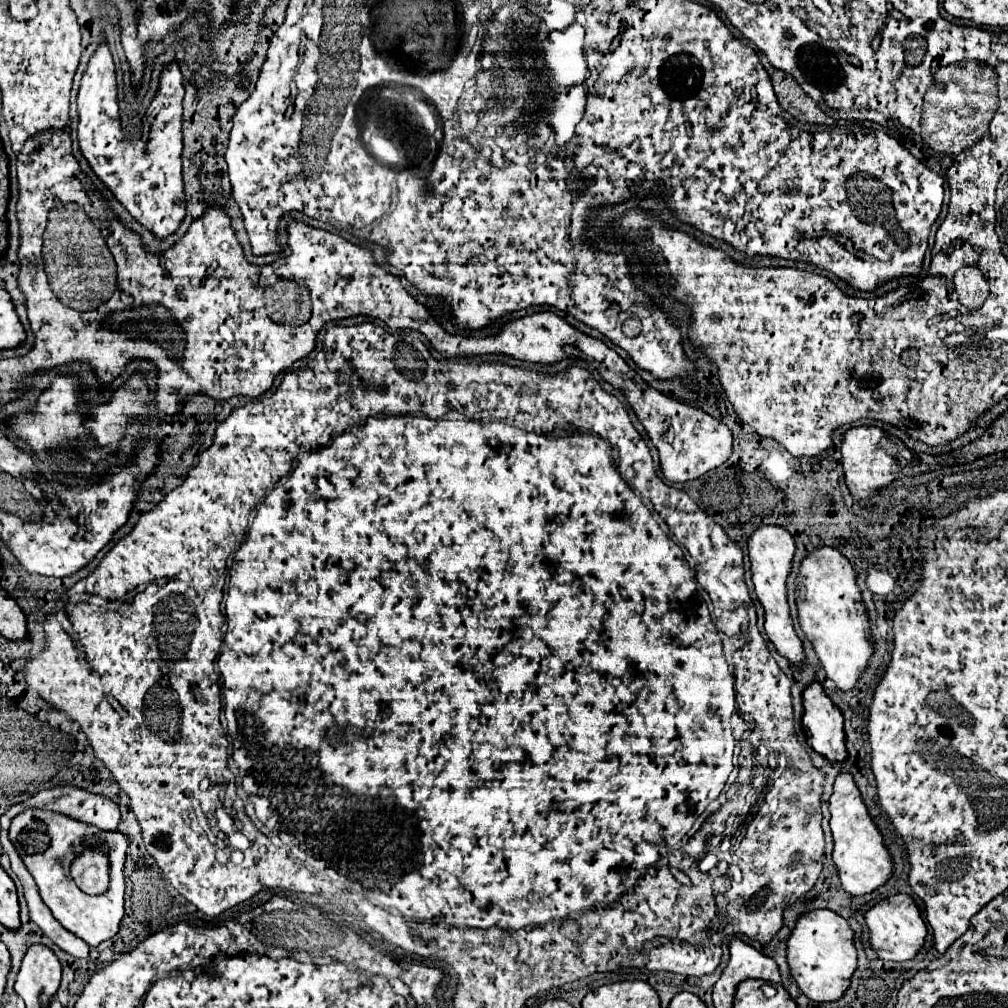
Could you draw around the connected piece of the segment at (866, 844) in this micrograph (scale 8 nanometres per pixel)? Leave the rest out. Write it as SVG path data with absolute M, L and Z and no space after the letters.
M842 773L836 777L834 793L830 797L830 815L830 829L834 835L832 857L840 873L842 889L854 897L862 897L882 887L892 875L892 855L884 845L884 837L870 817L850 773Z

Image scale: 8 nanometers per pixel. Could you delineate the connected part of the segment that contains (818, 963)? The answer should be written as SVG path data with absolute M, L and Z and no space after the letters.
M816 909L802 915L788 939L790 973L800 991L816 1003L834 1003L844 997L856 971L858 953L854 947L854 931L848 921L830 909Z

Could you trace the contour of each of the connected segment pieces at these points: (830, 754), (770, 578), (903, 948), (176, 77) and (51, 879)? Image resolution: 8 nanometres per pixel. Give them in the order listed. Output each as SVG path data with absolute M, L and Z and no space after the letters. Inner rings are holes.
M812 683L804 691L804 733L808 745L830 763L848 759L844 719L840 709L828 699L820 683Z
M764 525L756 529L754 535L748 539L748 553L750 553L750 563L752 563L752 581L756 587L756 595L766 611L766 623L764 623L766 635L782 657L786 657L796 667L804 667L806 665L804 647L790 619L790 605L788 605L788 591L786 591L786 579L792 569L796 543L784 527Z
M898 893L890 899L880 901L878 905L874 905L868 913L866 913L866 923L870 927L870 943L876 949L876 953L880 955L880 959L886 961L908 961L914 959L916 953L922 949L924 939L926 939L926 925L922 921L922 915L916 907L916 903L912 901L910 895Z
M106 41L98 45L98 51L88 63L84 71L80 93L78 93L78 145L86 161L90 163L96 177L114 193L114 197L124 205L124 209L148 231L152 231L160 241L168 235L176 233L182 219L186 217L186 197L184 197L184 181L182 181L182 99L184 99L184 85L182 73L176 63L168 65L160 75L160 89L150 103L148 111L148 135L136 143L126 141L120 119L118 119L118 89L116 89L116 73L114 61L106 47Z
M26 809L18 817L12 819L10 839L14 841L20 857L30 869L42 901L52 911L52 915L60 921L64 929L86 941L90 947L100 945L102 941L114 937L118 933L118 925L124 917L124 859L128 849L128 839L118 831L102 831L94 829L94 825L82 825L62 813L42 811L42 809ZM98 847L110 857L110 887L102 895L86 895L78 889L78 885L70 877L72 861L86 849Z

